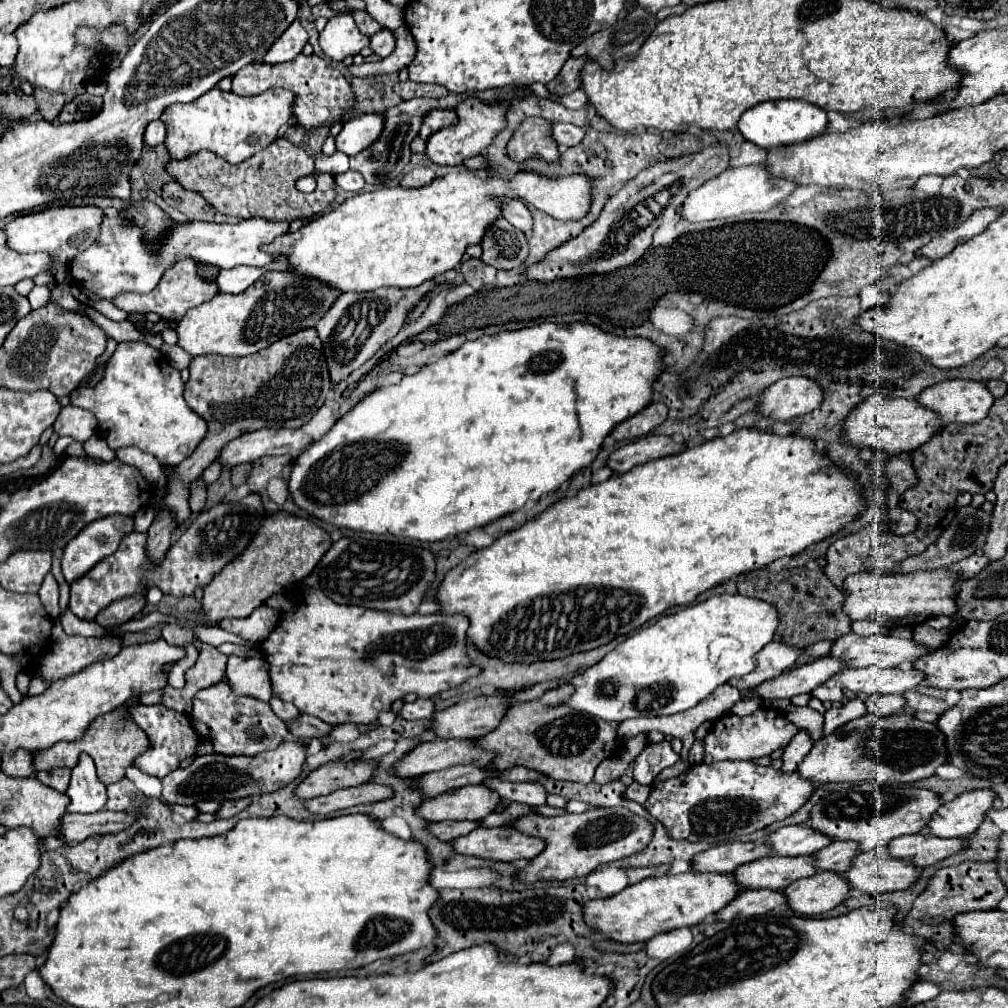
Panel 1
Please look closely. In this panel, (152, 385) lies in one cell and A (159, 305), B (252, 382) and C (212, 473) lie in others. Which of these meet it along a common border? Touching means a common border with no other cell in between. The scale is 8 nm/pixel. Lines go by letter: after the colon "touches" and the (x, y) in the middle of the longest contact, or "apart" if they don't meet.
A: apart
B: touches (201, 417)
C: apart

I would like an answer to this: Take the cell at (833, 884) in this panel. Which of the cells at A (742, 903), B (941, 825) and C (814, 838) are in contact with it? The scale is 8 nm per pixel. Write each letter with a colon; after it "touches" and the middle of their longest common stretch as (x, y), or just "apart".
A: touches (784, 896)
B: apart
C: apart

